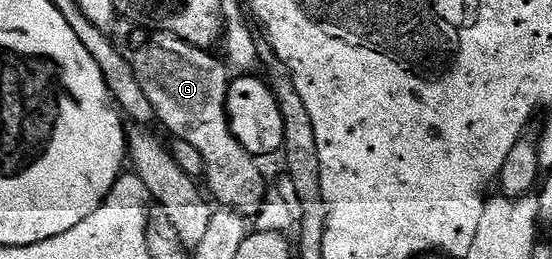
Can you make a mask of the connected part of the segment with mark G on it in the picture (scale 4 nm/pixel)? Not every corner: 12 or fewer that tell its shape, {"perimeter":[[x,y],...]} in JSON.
{"perimeter":[[173,34],[110,37],[207,193],[255,215],[259,161],[228,123],[229,67]]}

